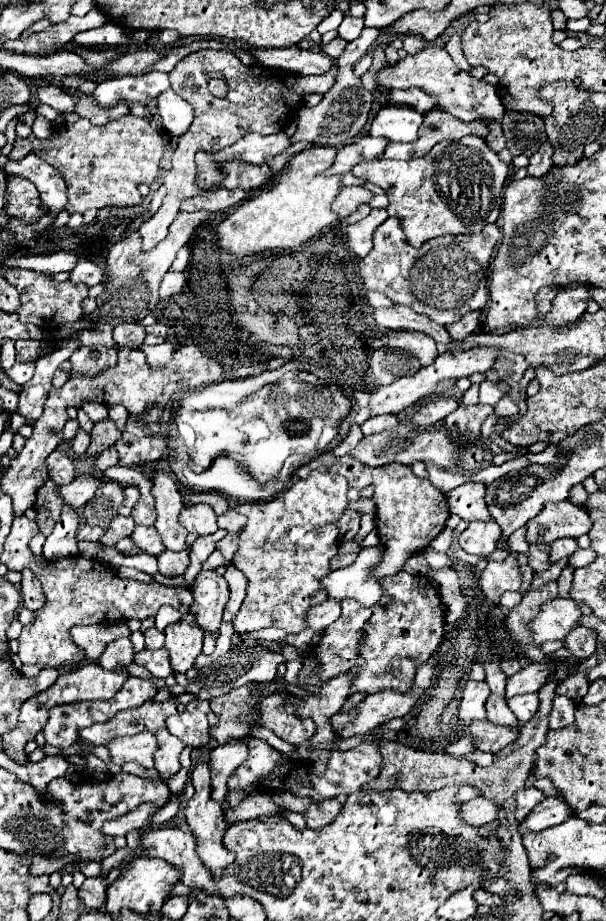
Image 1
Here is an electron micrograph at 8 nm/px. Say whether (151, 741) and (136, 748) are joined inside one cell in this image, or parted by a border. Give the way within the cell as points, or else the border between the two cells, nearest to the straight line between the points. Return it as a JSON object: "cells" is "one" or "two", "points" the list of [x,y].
{"cells":"one","points":[[136,747]]}

